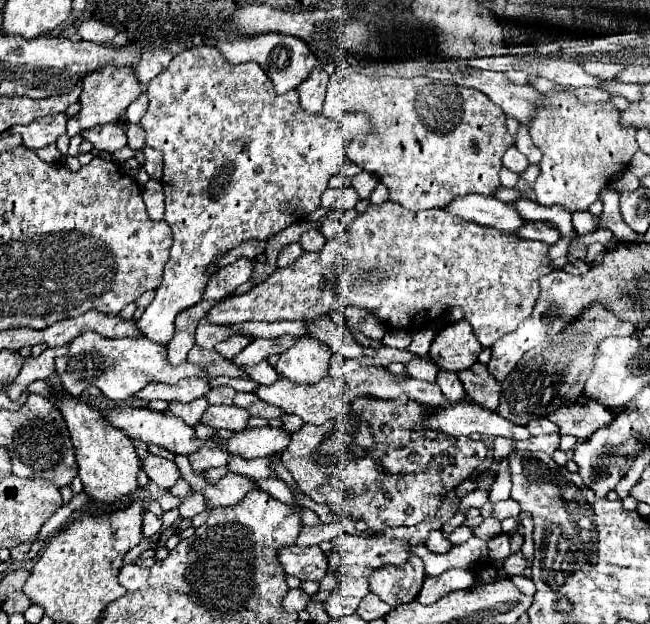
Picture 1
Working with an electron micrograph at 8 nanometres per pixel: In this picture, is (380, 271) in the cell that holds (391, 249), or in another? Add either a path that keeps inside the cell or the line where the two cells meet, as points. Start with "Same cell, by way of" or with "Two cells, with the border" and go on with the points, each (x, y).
Same cell, by way of (383, 254)

